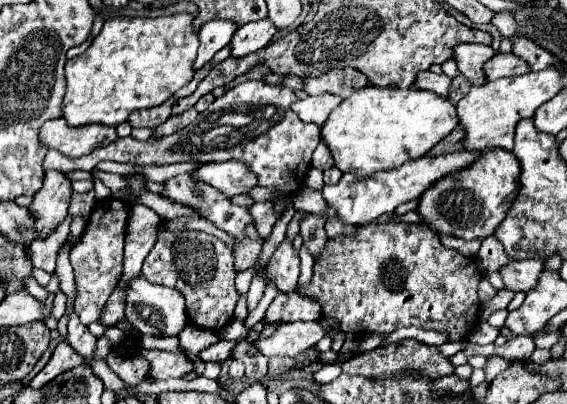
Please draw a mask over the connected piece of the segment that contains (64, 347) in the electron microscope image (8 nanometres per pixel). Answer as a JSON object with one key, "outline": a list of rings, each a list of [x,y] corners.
{"outline":[[[61,342],[55,348],[55,352],[53,352],[51,360],[47,362],[47,366],[29,382],[29,386],[31,388],[41,388],[47,382],[51,382],[53,378],[57,378],[59,374],[63,374],[63,372],[67,372],[67,370],[71,370],[71,368],[75,368],[79,364],[89,364],[89,360],[79,356],[67,342]]]}

